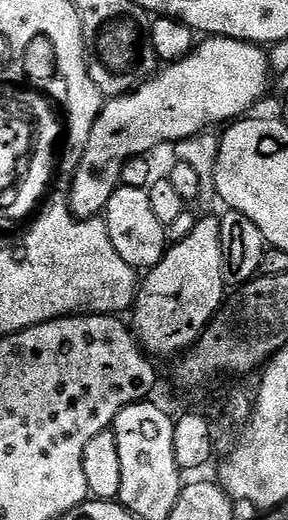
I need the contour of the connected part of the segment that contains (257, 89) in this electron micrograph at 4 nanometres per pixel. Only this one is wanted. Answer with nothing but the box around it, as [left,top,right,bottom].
[68,36,271,220]

